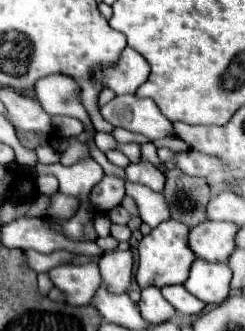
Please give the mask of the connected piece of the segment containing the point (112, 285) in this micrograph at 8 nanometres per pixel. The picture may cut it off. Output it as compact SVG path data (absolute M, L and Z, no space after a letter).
M114 250L104 252L100 258L100 274L112 292L126 292L132 280L132 252L130 250Z

